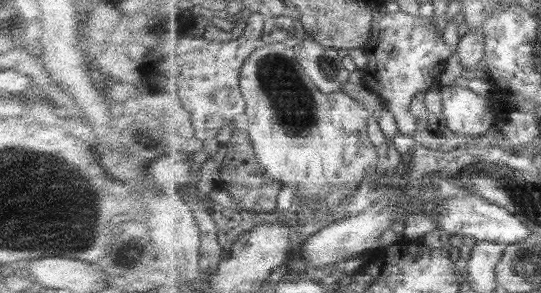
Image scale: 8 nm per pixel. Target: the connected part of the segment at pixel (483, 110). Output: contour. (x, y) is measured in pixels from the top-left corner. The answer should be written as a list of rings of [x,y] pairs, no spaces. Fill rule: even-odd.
[[[464,85],[441,88],[444,102],[444,118],[455,133],[464,137],[478,137],[496,129],[492,97],[486,97]]]

